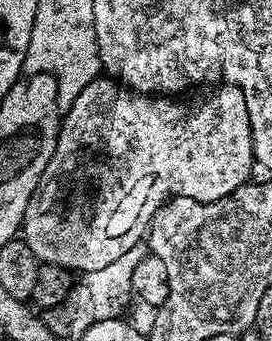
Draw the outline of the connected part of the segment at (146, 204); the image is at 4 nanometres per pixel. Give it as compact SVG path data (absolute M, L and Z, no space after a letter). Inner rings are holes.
M99 75L94 78L92 83L88 83L88 87L84 87L84 91L80 91L80 95L76 95L76 99L70 108L65 110L64 116L62 118L62 126L58 132L58 142L56 143L56 151L52 155L52 159L48 163L48 167L44 167L44 175L40 179L40 183L36 187L36 191L32 195L32 199L28 203L28 207L24 211L24 219L22 220L22 228L20 230L20 237L22 240L26 241L28 247L32 249L34 256L38 257L39 262L48 264L48 265L59 265L65 269L71 271L79 271L83 274L88 274L92 271L100 271L104 267L108 267L109 264L116 261L120 258L126 251L136 247L140 242L147 236L150 221L156 215L156 211L165 201L170 200L172 197L187 197L188 199L196 199L197 201L215 201L216 199L224 199L228 195L232 195L232 191L236 191L240 186L247 184L251 180L250 168L252 167L254 159L254 148L252 147L252 127L250 126L250 120L248 119L248 103L244 103L244 95L240 91L240 87L231 85L229 83L222 83L222 86L211 95L207 101L198 101L195 105L189 105L186 101L178 101L182 99L175 99L170 95L151 95L149 93L136 93L133 89L105 76Z

